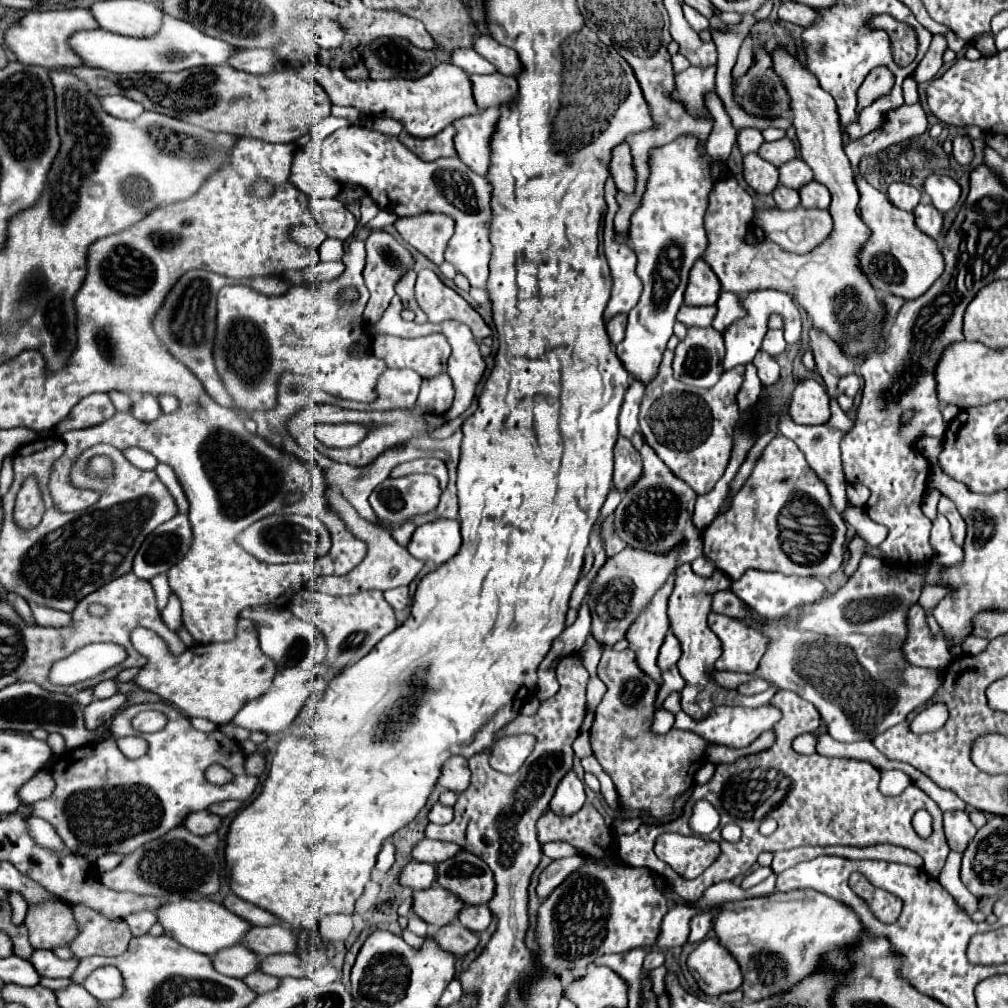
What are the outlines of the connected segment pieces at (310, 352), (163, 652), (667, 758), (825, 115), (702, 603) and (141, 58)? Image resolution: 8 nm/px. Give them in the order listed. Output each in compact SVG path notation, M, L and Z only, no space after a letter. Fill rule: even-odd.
M353 240L349 250L343 254L341 262L345 264L343 274L337 280L323 282L317 288L307 284L303 286L289 286L285 294L279 296L265 296L249 286L223 286L217 296L217 328L215 328L215 344L213 344L213 360L219 378L225 384L225 390L233 398L239 410L251 412L267 412L277 406L277 388L279 378L285 372L311 376L313 380L321 380L321 390L349 398L357 402L373 402L375 400L375 380L385 368L385 362L375 358L367 346L371 346L371 336L365 328L363 310L369 300L369 290L363 284L363 260L365 260L365 244L363 240ZM343 286L355 286L361 294L357 302L341 304L335 302L335 292Z
M239 618L237 622L237 636L231 642L219 642L219 644L205 644L205 646L191 646L187 648L181 656L171 656L165 642L151 630L145 628L135 628L133 630L133 646L139 654L147 656L149 662L141 668L139 676L135 678L135 684L139 684L141 688L159 694L165 702L175 704L181 712L185 712L187 716L199 716L199 718L207 718L211 722L215 722L217 726L231 722L231 718L251 700L257 698L259 694L267 692L271 686L271 680L277 672L275 662L271 662L271 658L267 658L261 650L259 650L259 640L257 640L259 632L255 622Z
M605 648L597 666L597 676L605 682L607 692L595 710L595 722L591 726L593 756L611 776L619 800L621 818L671 814L673 802L693 784L693 774L701 766L707 742L693 734L671 728L667 734L651 734L653 702L657 696L657 684L645 676L635 660L633 650L615 652ZM647 810L647 812L639 812Z
M785 46L773 50L773 68L791 98L791 122L799 138L799 154L813 170L815 180L825 184L831 192L829 212L833 216L833 232L823 244L807 254L783 252L769 240L749 244L745 236L747 220L753 220L753 198L737 184L735 178L727 178L717 182L709 194L709 206L703 218L709 244L703 252L703 260L717 274L723 290L733 294L747 294L763 288L789 292L797 304L805 308L815 328L821 328L837 344L841 344L845 354L849 354L849 350L865 354L865 350L869 352L873 348L871 344L879 344L883 340L885 326L877 324L883 322L883 318L879 318L881 308L877 308L879 298L857 266L857 252L871 232L857 214L859 192L849 158L843 152L843 132L835 100L819 86L819 80L787 52Z
M683 564L677 570L675 588L673 588L673 594L669 596L667 616L669 616L669 622L671 622L671 632L681 642L681 650L683 650L683 654L677 662L677 668L687 682L685 688L681 690L681 708L683 708L683 712L687 712L695 720L705 718L707 712L713 706L719 706L719 704L725 704L725 706L753 706L755 708L755 706L767 704L777 694L775 686L771 686L769 690L765 690L761 694L755 694L755 696L743 696L737 690L723 690L717 684L713 684L711 672L715 670L713 662L721 656L721 642L711 632L711 628L707 626L707 614L711 610L711 594L715 590L723 590L723 588L729 588L729 576L727 574L715 572L715 580L701 578L701 576L693 574L691 564Z
M163 16L163 26L157 34L147 38L131 38L105 32L103 28L97 30L81 30L69 38L71 50L81 56L83 66L103 68L109 72L181 72L195 66L215 66L223 64L235 48L227 42L211 38L199 32L185 20L175 20L171 16Z

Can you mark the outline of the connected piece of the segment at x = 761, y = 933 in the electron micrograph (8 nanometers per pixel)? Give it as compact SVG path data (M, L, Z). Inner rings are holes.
M773 892L761 898L723 902L709 906L707 912L719 910L713 918L713 932L743 972L745 1000L757 1002L789 990L795 982L815 972L819 956L833 946L853 944L859 936L859 918L841 902L817 892Z

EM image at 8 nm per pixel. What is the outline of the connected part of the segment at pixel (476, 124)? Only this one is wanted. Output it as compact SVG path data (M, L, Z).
M499 108L469 114L455 122L455 150L459 160L477 174L485 174L489 168L489 140L499 118Z

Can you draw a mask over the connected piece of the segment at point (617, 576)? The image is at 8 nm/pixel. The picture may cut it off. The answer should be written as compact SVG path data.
M625 548L619 554L605 560L595 580L591 582L591 588L587 594L587 604L593 618L591 634L603 646L613 646L615 642L623 640L631 622L647 606L651 596L665 584L667 576L675 566L675 558L677 558L677 552L651 554L635 548Z

